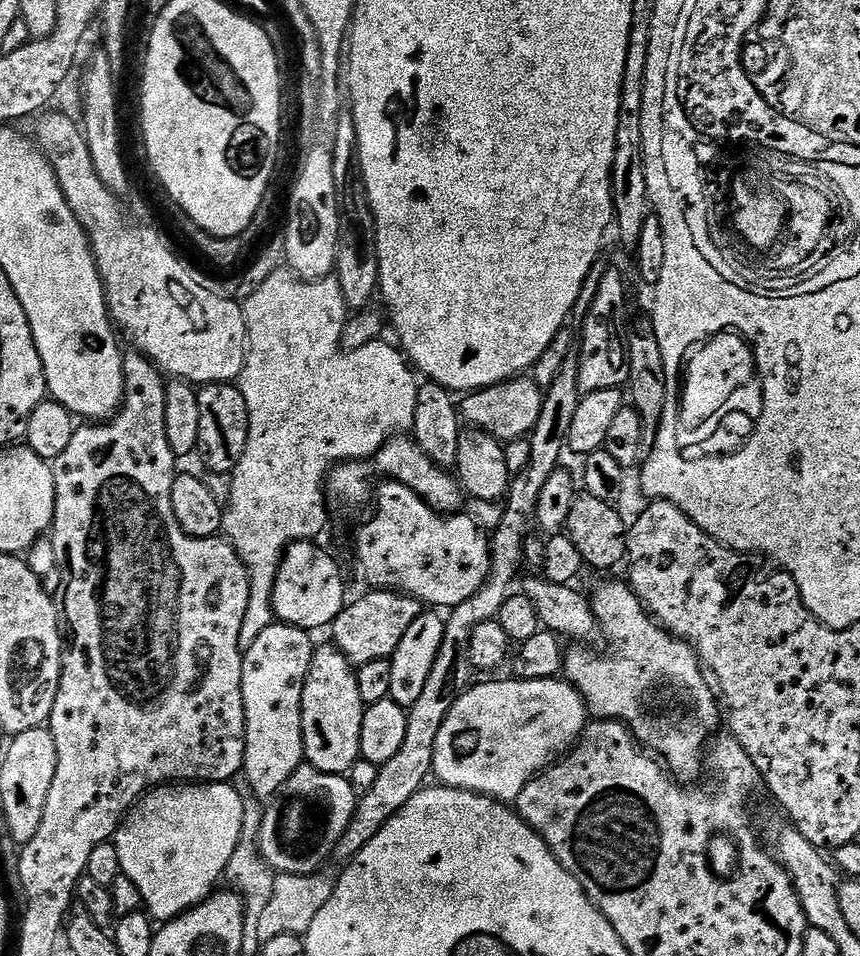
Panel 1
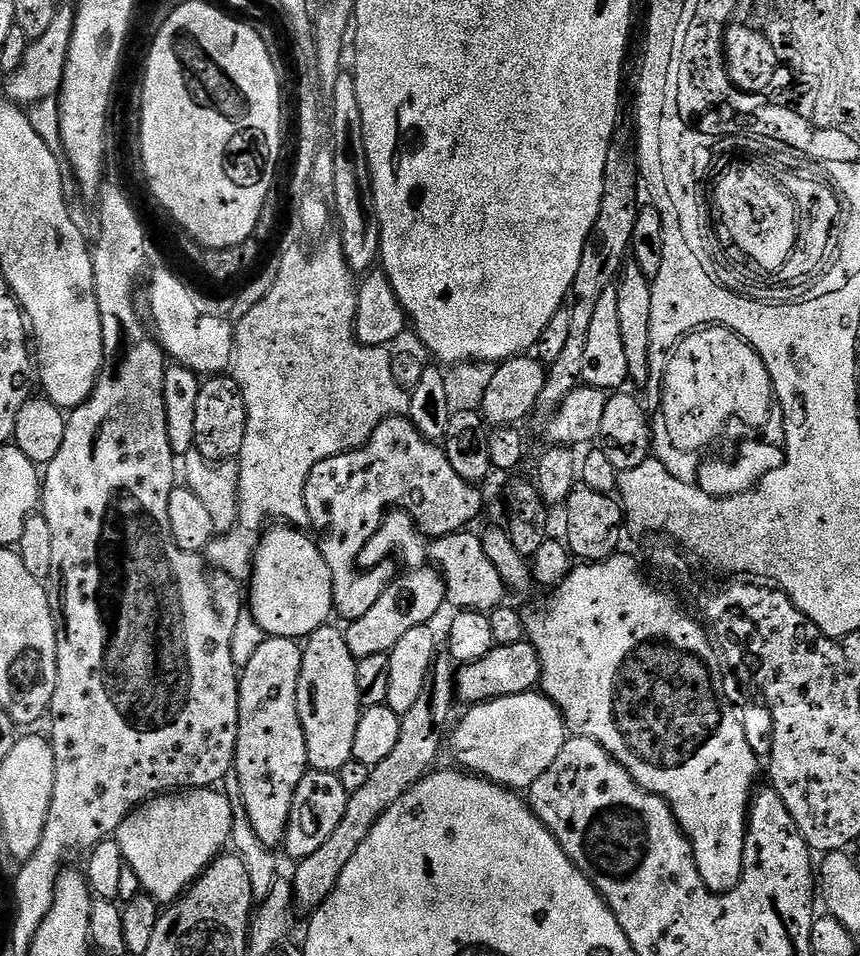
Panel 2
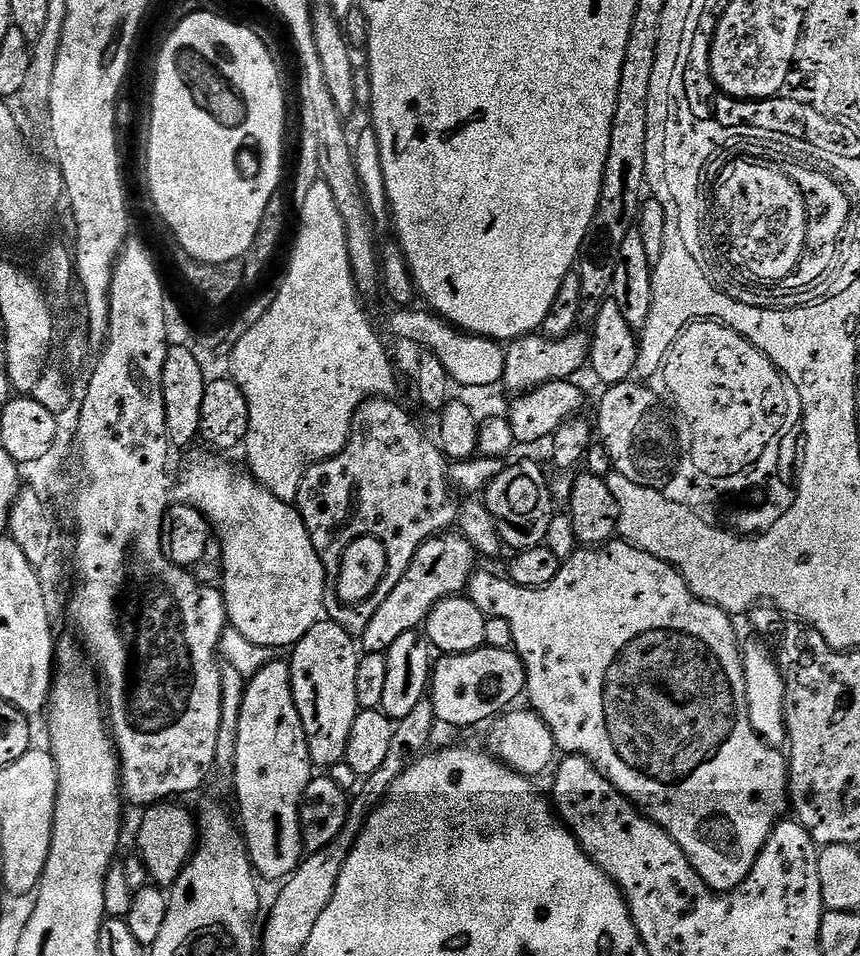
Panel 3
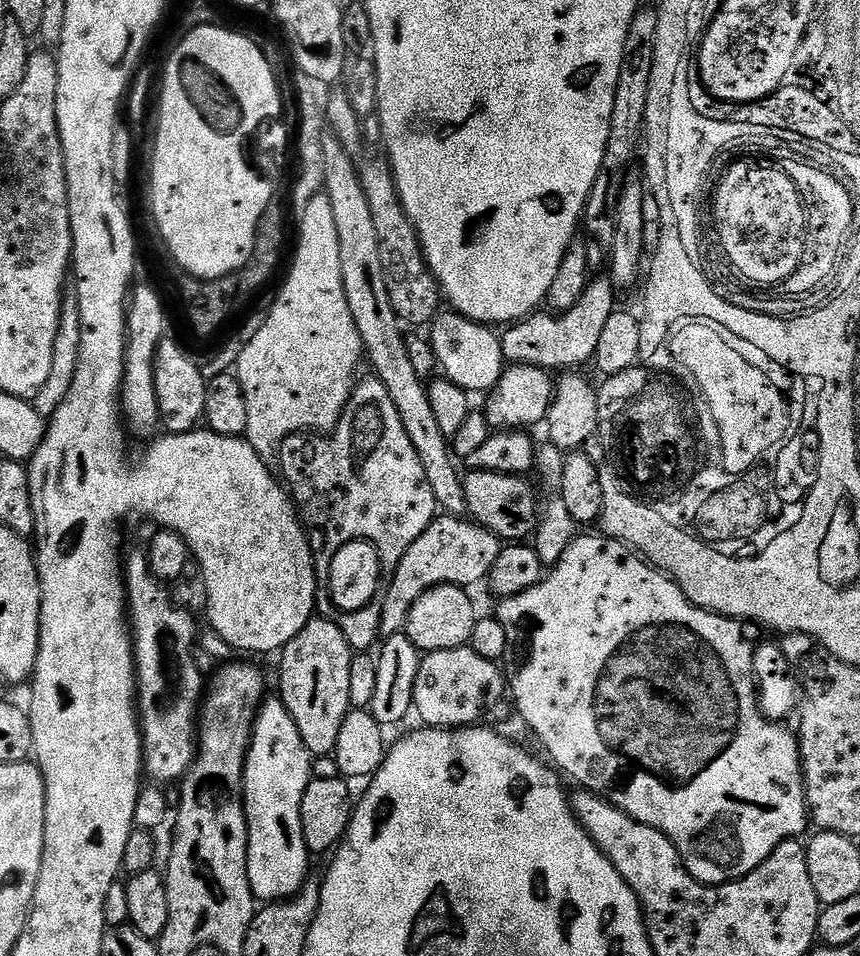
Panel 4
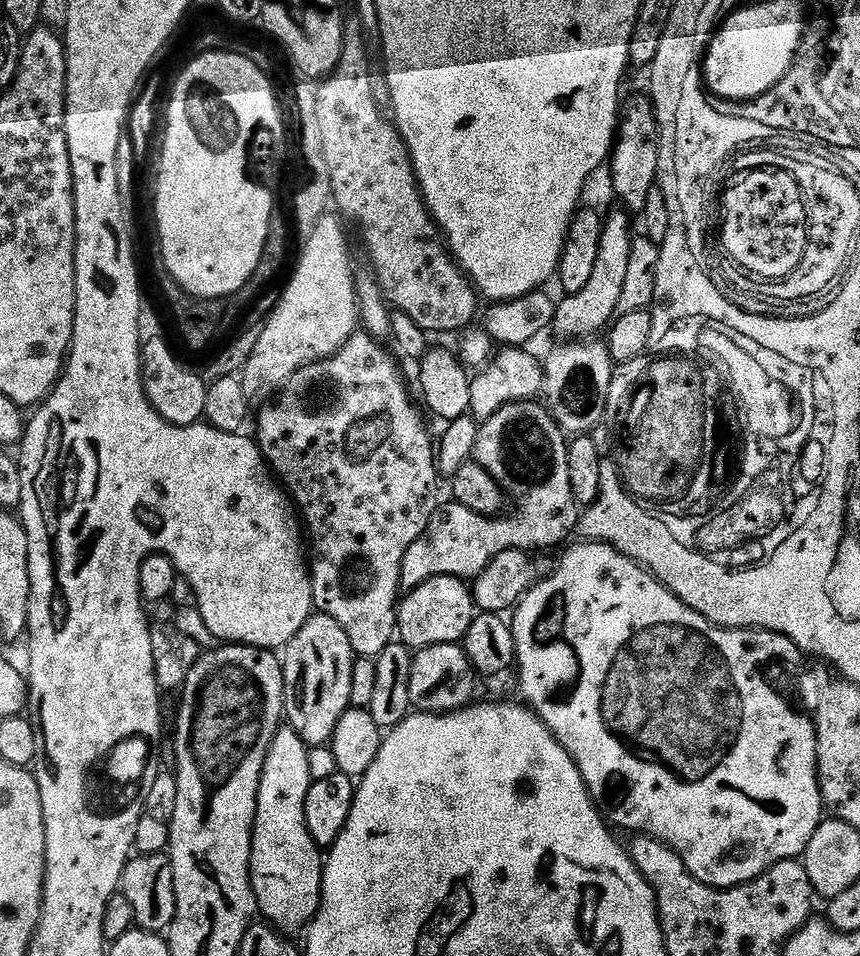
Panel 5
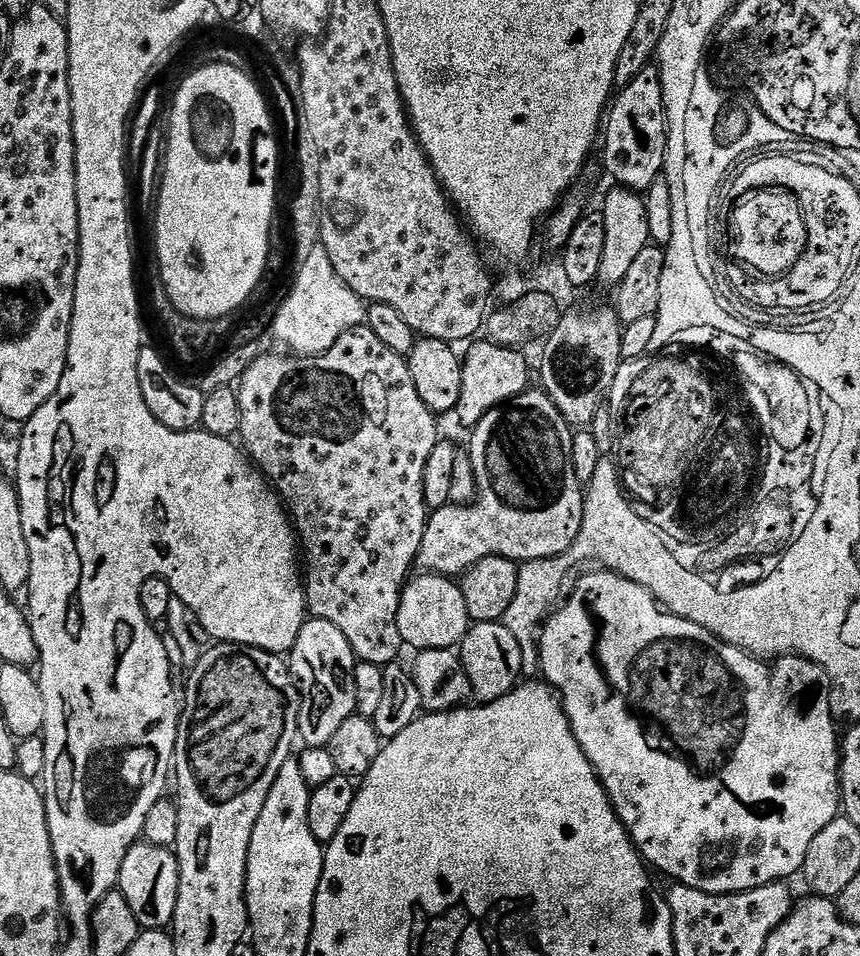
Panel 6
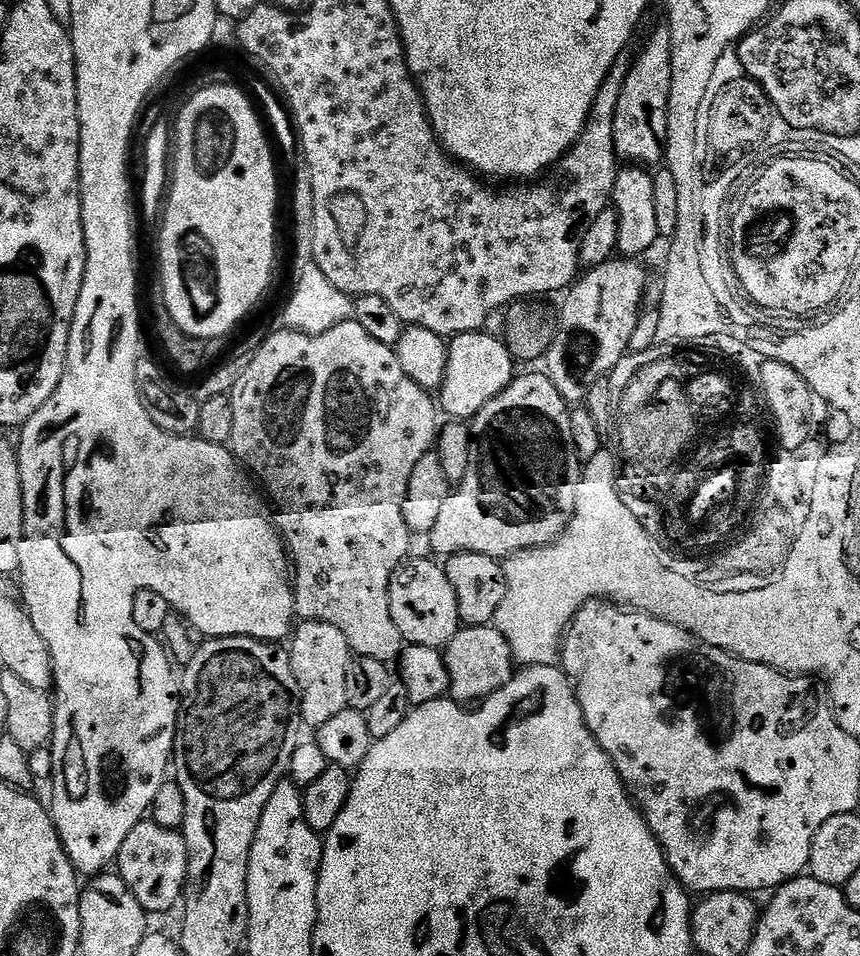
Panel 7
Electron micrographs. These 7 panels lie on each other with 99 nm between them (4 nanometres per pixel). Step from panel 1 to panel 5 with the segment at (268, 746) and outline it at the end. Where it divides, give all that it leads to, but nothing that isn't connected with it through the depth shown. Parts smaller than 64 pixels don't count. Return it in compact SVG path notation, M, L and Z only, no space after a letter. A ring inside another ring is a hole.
M291 726L281 727L276 733L258 786L256 821L252 827L252 893L256 895L256 907L259 915L271 927L288 938L295 937L295 932L303 933L312 923L316 911L320 909L320 891L324 881L325 857L317 848L314 838L310 838L310 830L306 826L306 794L313 781L308 749L309 745L301 740Z

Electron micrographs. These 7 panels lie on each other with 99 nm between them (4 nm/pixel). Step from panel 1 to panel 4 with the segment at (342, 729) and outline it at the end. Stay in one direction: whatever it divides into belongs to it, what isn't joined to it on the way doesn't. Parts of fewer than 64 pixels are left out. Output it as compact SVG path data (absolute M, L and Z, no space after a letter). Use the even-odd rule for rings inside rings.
M332 618L309 620L308 625L282 649L282 655L279 657L281 660L278 696L284 701L286 710L294 718L294 726L298 726L298 734L302 734L302 742L308 747L313 757L331 756L335 753L338 733L342 731L342 722L348 717L354 704L351 686L353 657L354 650L348 644L344 631Z

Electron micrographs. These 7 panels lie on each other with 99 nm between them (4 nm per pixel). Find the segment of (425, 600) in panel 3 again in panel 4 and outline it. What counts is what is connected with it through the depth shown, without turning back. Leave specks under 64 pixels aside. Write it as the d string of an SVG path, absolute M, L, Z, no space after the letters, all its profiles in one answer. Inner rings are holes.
M437 515L431 526L412 543L410 550L402 554L395 572L391 573L388 593L380 606L380 636L387 638L397 635L408 623L408 611L412 604L426 590L436 588L440 584L458 584L469 586L487 577L488 571L498 558L502 541L500 537L481 528L479 524L468 518Z

